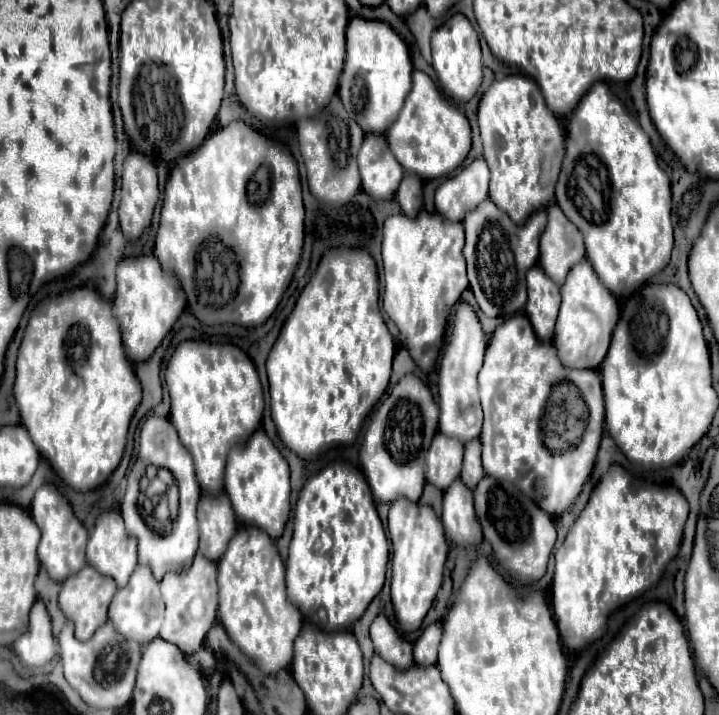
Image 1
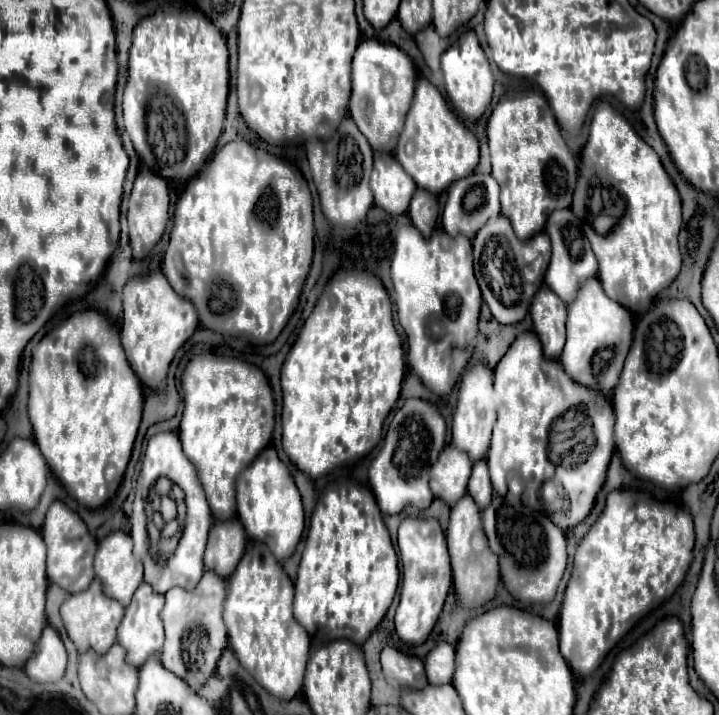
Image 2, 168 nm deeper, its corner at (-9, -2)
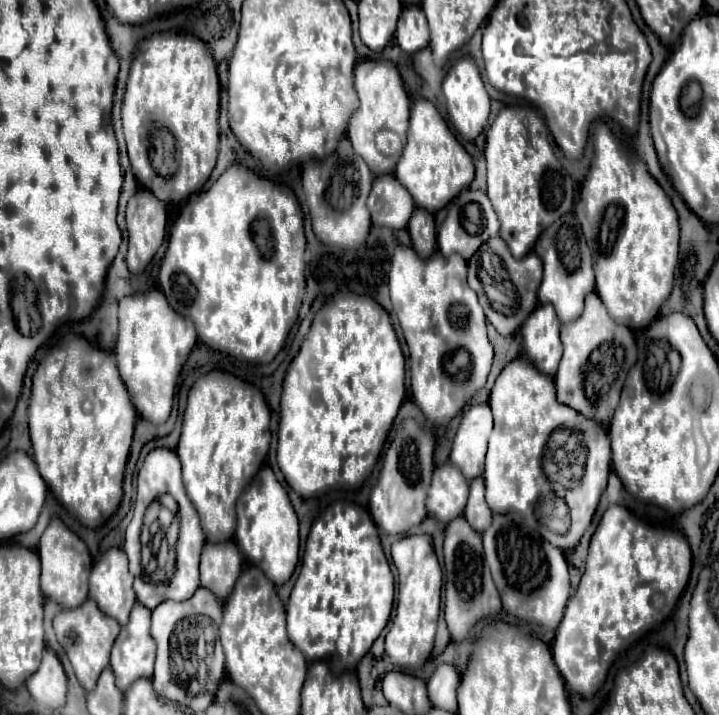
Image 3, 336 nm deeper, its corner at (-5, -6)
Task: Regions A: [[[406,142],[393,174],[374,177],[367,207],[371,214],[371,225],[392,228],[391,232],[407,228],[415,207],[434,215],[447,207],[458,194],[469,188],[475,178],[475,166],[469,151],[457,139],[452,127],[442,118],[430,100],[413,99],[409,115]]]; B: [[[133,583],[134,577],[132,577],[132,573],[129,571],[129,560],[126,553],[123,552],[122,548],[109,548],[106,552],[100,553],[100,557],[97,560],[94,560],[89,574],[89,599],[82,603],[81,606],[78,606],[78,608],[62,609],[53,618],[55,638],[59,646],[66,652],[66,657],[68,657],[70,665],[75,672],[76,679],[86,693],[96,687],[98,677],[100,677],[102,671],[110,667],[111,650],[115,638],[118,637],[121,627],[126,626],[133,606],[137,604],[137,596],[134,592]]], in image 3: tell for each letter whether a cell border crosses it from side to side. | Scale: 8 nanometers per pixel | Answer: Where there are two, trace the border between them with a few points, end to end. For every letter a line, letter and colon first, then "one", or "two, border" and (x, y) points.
A: two, border (392, 175), (408, 191), (415, 206)
B: two, border (89, 599), (91, 598), (101, 611), (111, 616), (121, 626)

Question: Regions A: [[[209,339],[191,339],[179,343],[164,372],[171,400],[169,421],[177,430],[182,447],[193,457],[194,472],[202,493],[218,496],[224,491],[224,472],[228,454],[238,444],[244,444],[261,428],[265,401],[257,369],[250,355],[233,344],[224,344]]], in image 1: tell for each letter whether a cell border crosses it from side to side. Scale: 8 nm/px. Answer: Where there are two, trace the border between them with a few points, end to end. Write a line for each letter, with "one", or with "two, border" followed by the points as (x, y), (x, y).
A: one

